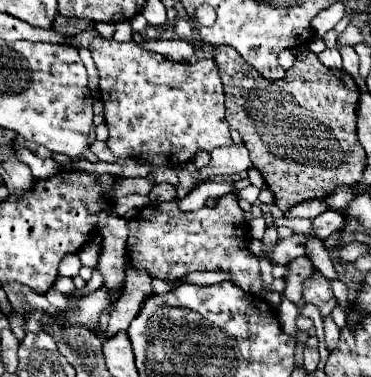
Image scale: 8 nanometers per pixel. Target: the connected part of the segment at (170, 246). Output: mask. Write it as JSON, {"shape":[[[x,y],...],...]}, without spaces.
{"shape":[[[233,193],[219,197],[213,207],[197,211],[181,211],[175,197],[167,203],[151,203],[129,219],[127,253],[137,271],[147,271],[169,285],[179,285],[193,271],[227,271],[237,287],[247,287],[247,293],[259,295],[263,287],[259,263],[247,249],[249,239],[245,235],[249,235],[249,225]]]}

